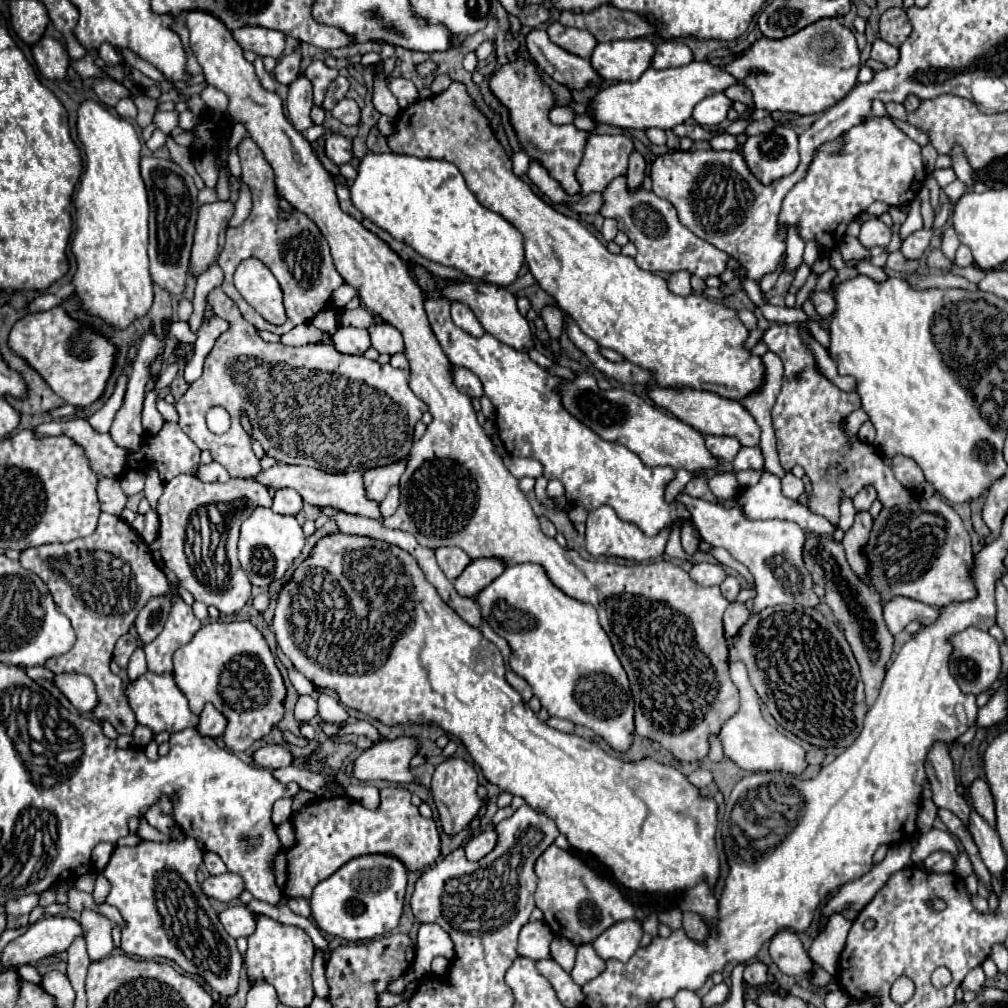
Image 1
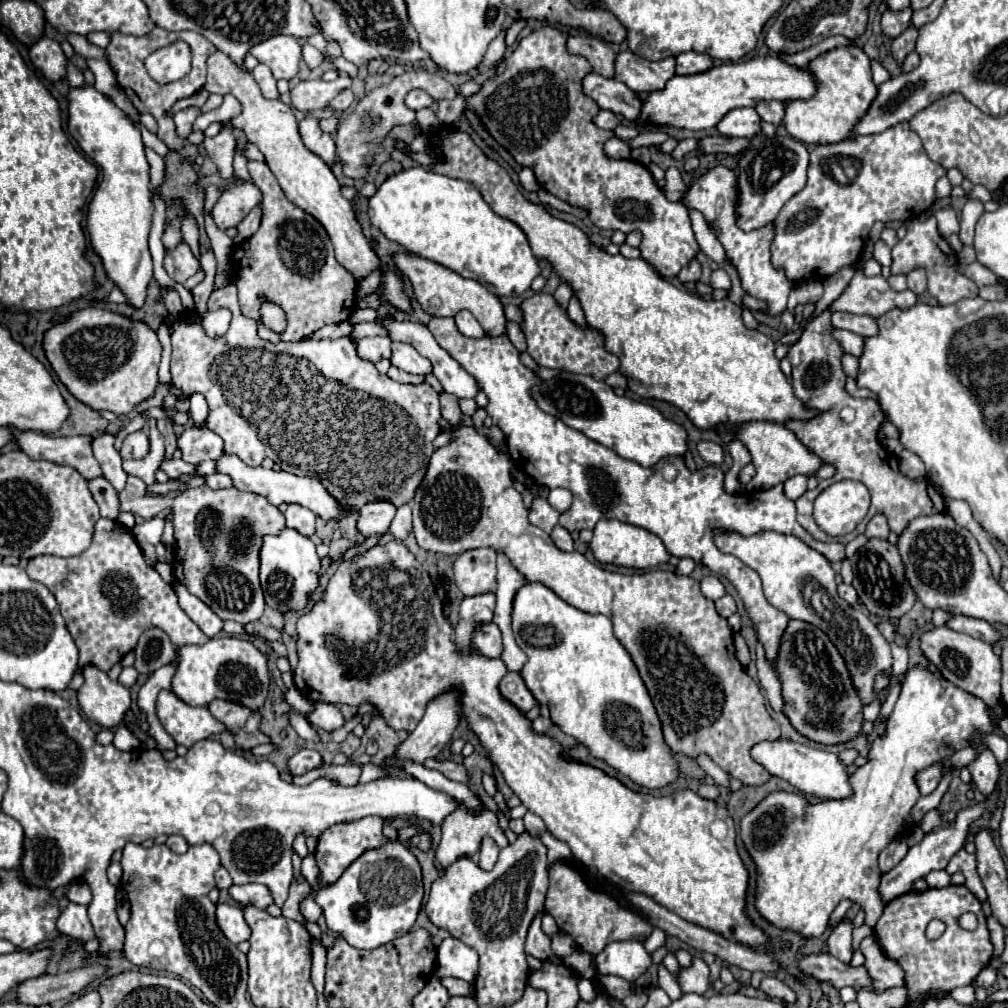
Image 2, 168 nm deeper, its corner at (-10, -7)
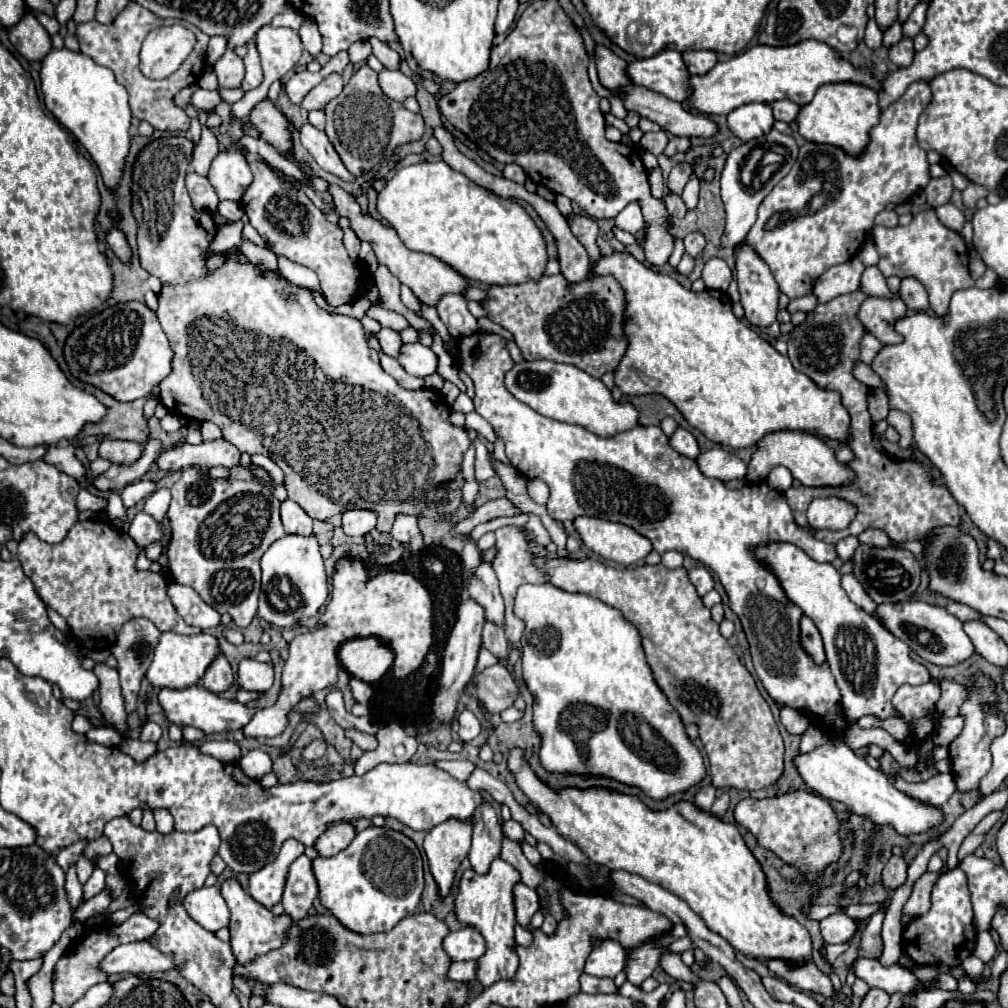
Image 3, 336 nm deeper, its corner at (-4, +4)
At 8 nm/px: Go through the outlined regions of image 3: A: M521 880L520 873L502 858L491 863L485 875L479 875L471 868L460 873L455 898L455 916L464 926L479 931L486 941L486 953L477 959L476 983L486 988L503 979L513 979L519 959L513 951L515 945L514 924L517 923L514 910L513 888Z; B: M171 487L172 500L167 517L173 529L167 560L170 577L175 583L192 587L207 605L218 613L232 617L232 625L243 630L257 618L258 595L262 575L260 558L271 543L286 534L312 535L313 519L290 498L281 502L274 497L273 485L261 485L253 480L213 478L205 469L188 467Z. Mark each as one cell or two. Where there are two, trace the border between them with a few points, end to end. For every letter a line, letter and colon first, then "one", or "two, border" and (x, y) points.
A: one
B: two, border (281, 502), (278, 511), (283, 529), (287, 533)

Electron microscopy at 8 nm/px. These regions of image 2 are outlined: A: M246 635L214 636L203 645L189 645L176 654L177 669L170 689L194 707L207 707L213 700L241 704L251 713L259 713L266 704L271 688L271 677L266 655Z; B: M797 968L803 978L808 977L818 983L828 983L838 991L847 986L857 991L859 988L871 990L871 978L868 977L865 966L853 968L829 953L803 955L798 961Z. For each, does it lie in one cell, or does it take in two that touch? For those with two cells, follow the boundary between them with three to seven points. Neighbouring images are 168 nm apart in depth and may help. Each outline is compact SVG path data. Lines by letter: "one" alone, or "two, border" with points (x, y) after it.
A: one
B: one

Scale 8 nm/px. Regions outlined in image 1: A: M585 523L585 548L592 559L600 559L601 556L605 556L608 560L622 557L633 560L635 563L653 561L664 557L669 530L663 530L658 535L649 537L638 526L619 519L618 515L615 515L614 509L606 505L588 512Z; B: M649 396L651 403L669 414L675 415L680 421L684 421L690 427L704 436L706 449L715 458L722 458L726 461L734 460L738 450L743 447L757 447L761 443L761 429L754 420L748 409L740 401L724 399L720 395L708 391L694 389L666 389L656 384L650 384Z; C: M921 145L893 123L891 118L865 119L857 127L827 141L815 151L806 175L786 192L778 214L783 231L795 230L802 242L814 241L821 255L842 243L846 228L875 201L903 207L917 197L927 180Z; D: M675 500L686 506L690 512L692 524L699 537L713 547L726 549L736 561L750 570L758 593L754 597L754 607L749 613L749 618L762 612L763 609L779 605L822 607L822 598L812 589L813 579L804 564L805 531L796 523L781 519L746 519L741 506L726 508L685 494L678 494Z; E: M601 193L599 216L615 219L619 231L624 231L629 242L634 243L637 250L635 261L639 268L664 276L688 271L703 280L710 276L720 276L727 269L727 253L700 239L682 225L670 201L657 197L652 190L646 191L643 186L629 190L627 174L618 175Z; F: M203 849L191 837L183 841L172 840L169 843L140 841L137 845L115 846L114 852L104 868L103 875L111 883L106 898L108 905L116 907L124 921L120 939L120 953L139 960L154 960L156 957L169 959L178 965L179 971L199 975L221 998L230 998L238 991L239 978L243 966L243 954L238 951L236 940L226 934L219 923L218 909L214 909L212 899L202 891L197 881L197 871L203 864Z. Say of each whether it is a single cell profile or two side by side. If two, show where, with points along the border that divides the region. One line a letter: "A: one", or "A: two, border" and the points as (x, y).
A: one
B: two, border (703, 435), (733, 436), (740, 446)
C: one
D: one
E: one
F: one

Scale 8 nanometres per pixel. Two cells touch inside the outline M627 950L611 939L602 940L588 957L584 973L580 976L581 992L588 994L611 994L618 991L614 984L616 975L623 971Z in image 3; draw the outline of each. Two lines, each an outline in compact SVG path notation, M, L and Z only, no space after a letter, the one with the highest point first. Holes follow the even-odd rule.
M605 939L599 947L593 948L586 961L584 972L594 977L614 980L625 968L626 961L626 948L617 941Z
M584 972L580 976L581 992L588 994L611 994L618 991L613 979L598 978Z

